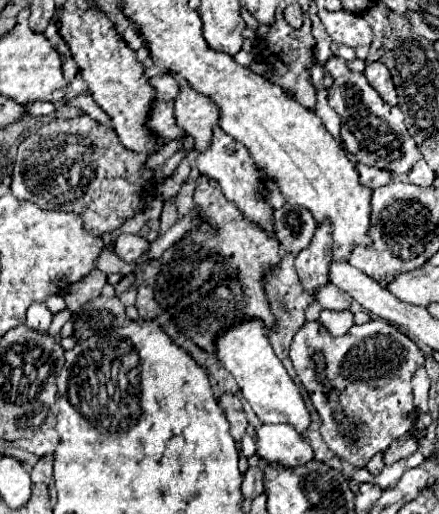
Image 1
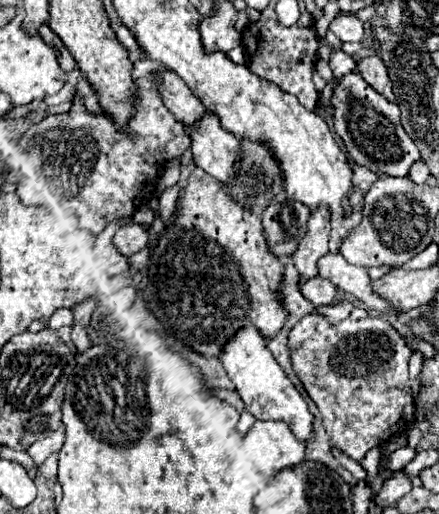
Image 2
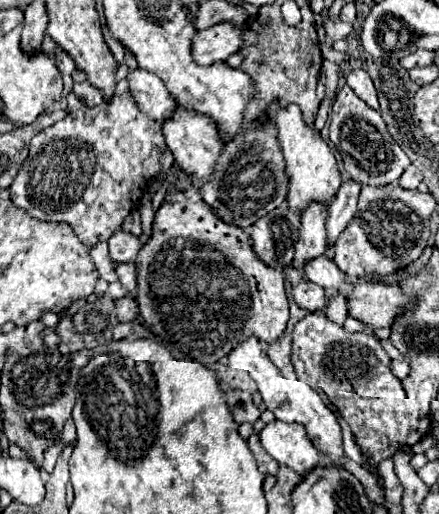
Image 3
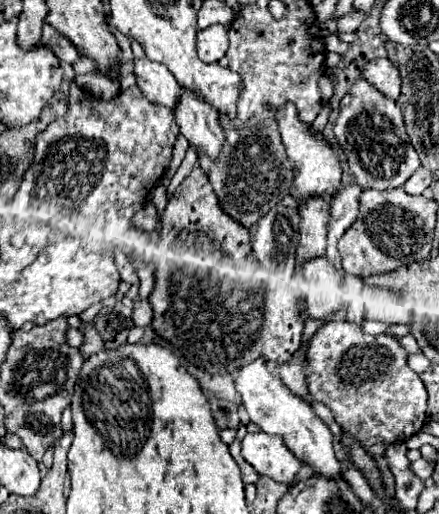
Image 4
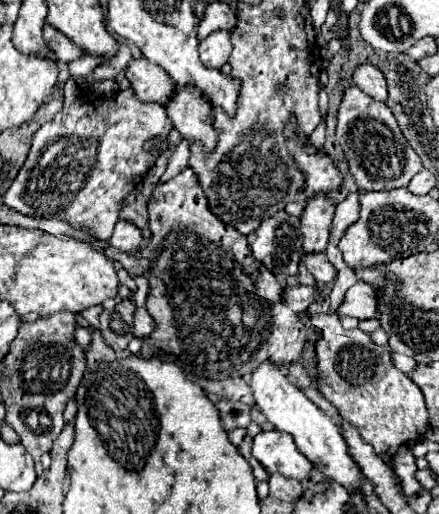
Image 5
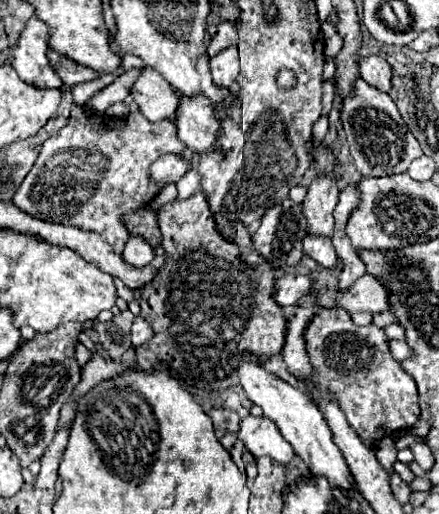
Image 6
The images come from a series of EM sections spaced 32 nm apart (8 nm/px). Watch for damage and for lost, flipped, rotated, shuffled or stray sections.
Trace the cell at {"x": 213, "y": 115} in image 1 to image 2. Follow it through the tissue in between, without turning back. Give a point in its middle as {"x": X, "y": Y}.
{"x": 182, "y": 102}

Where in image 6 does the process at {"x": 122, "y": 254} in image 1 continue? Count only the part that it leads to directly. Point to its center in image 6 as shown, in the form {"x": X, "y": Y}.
{"x": 138, "y": 252}

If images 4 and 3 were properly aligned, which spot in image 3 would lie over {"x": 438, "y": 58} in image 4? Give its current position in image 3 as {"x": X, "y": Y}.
{"x": 408, "y": 74}

